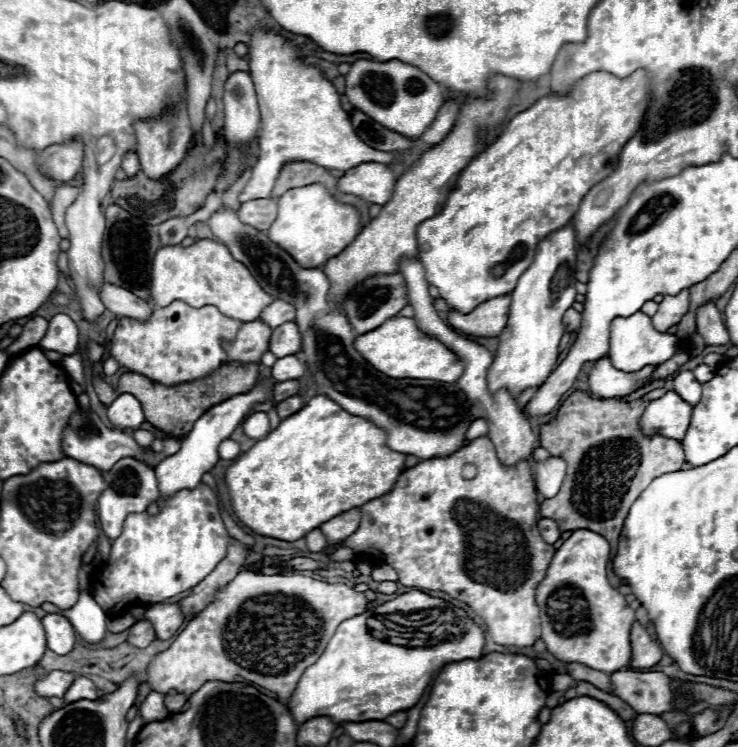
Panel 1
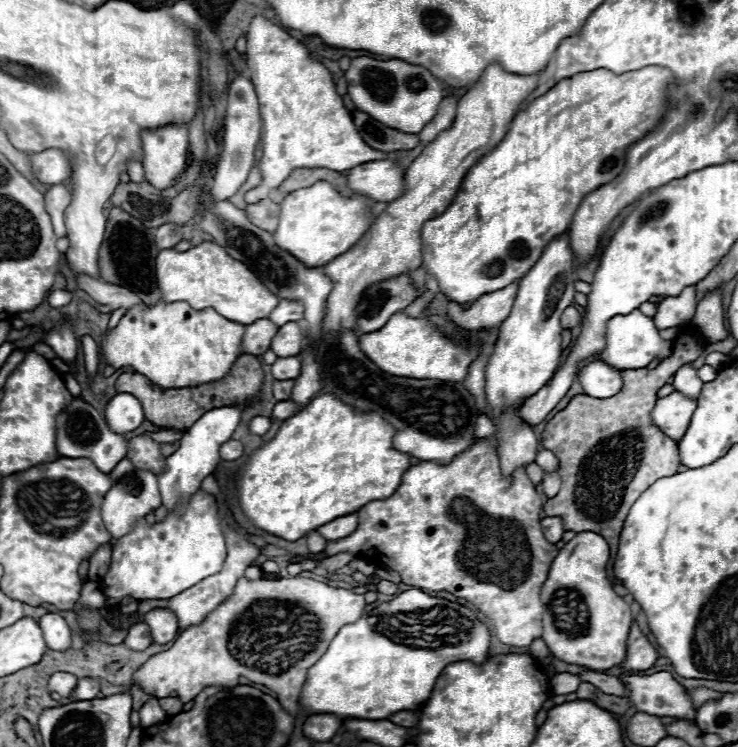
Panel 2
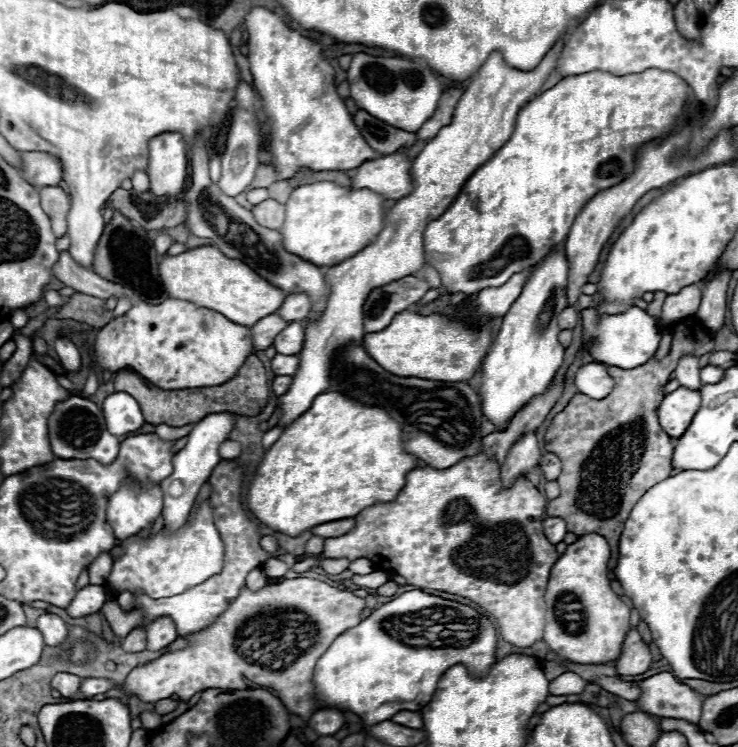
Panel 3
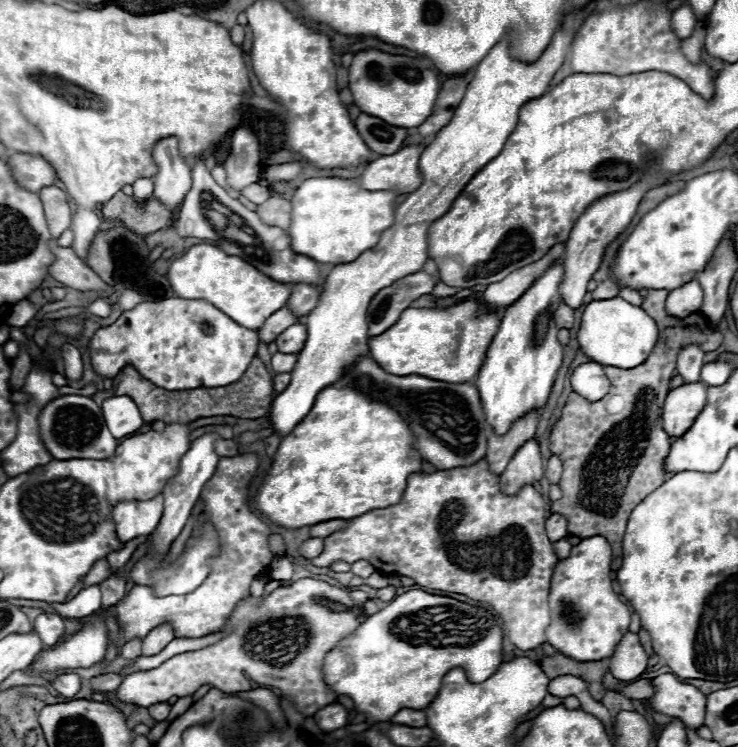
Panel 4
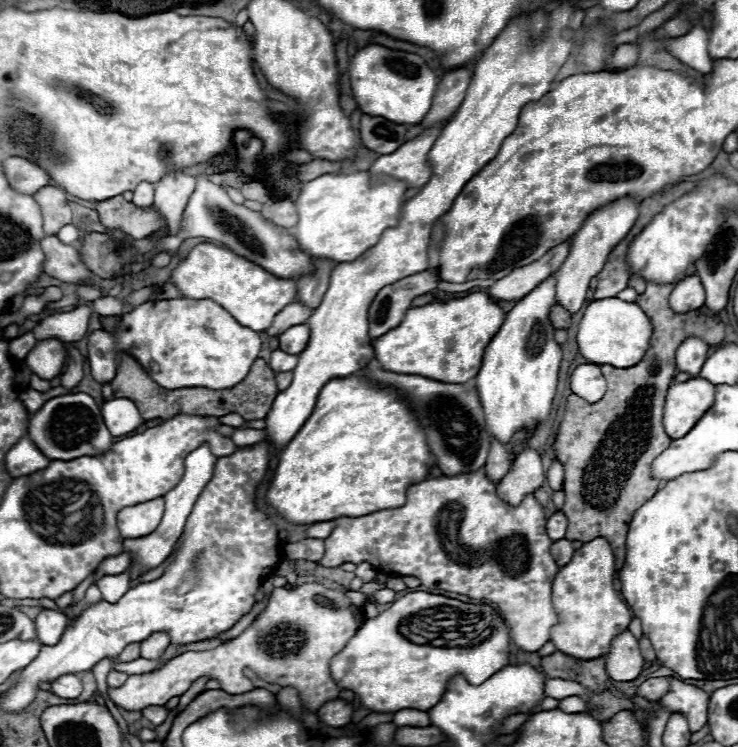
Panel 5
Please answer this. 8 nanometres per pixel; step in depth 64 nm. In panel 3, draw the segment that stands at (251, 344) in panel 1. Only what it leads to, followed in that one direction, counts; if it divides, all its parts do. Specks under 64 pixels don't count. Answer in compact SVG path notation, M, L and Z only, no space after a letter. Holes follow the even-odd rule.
M270 314L266 318L262 318L252 330L252 340L254 340L254 350L266 350L268 346L272 346L274 338L278 336L278 332L282 332L290 322L286 322L284 318L280 318L280 314Z

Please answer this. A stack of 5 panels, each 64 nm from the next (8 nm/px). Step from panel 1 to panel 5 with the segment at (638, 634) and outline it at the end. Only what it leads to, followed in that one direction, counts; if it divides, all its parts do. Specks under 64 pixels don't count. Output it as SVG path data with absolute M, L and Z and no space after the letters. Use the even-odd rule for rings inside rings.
M624 630L618 634L612 644L606 658L606 672L616 682L628 682L634 680L644 666L644 658L638 650L638 640L632 636L630 630Z

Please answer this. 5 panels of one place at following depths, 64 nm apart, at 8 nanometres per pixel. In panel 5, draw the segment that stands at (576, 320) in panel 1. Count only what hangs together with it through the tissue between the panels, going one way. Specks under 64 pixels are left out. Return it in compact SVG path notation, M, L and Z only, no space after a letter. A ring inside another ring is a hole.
M558 304L550 308L548 318L554 324L554 328L568 328L568 324L570 324L570 314L562 306L558 306Z

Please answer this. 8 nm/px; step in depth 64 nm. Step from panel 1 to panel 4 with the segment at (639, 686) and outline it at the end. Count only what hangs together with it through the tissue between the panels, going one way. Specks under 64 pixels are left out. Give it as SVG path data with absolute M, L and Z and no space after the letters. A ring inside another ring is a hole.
M662 674L654 678L654 696L650 704L656 712L680 718L688 728L698 730L706 716L706 694L696 686L682 684L674 674Z

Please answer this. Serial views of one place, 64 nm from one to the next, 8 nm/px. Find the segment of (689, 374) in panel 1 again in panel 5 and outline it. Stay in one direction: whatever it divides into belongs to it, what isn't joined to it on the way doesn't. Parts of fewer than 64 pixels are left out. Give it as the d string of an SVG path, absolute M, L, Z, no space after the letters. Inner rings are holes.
M696 336L686 338L676 350L676 366L680 368L680 372L698 376L704 360L708 356L708 348L710 346L702 338L696 338Z

